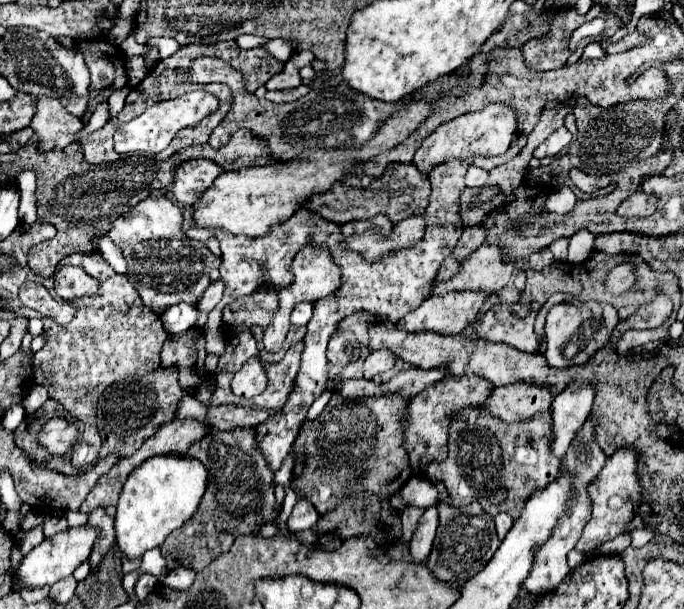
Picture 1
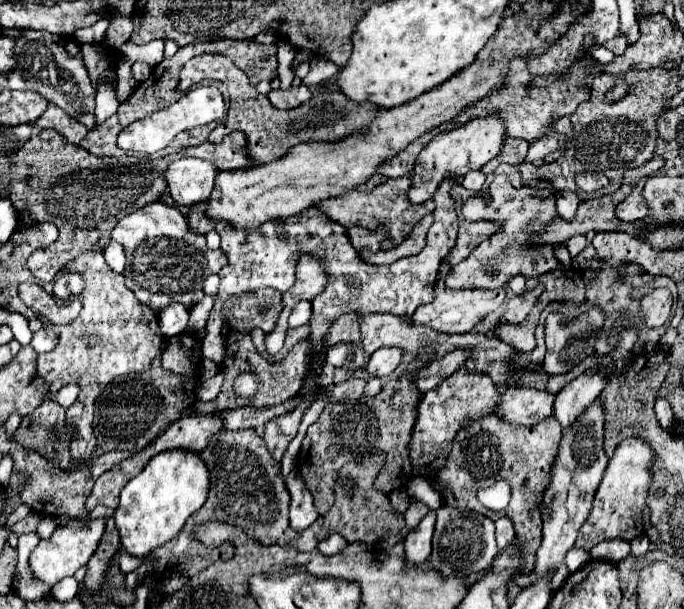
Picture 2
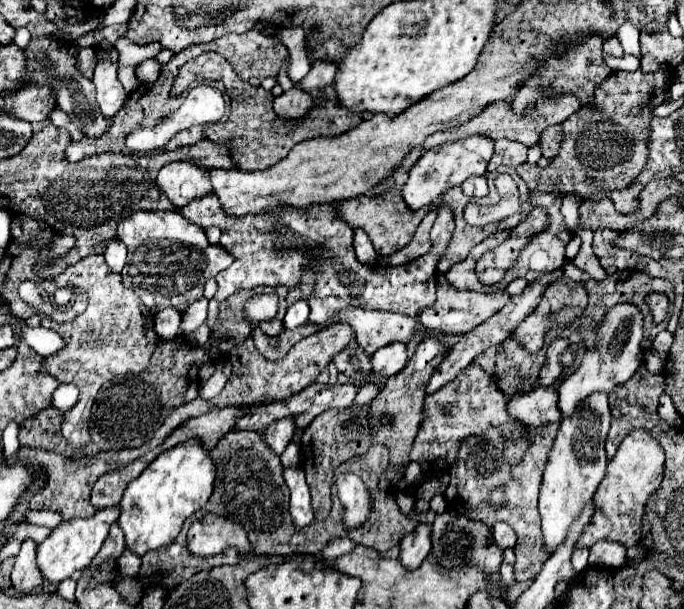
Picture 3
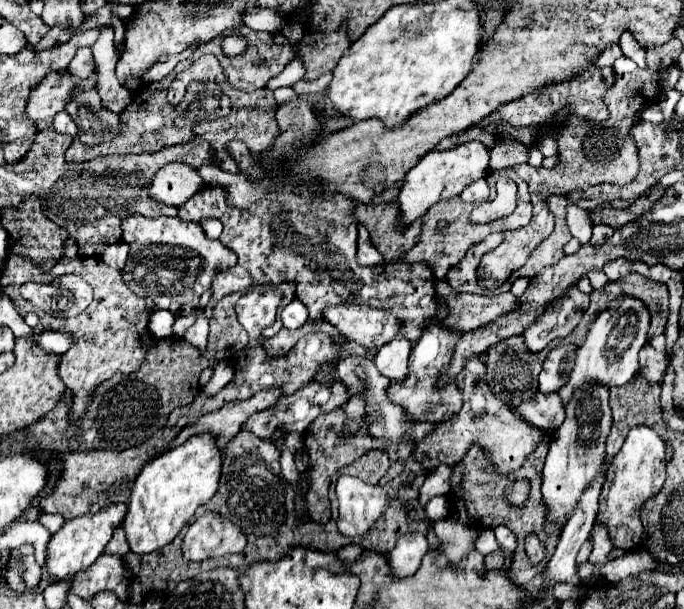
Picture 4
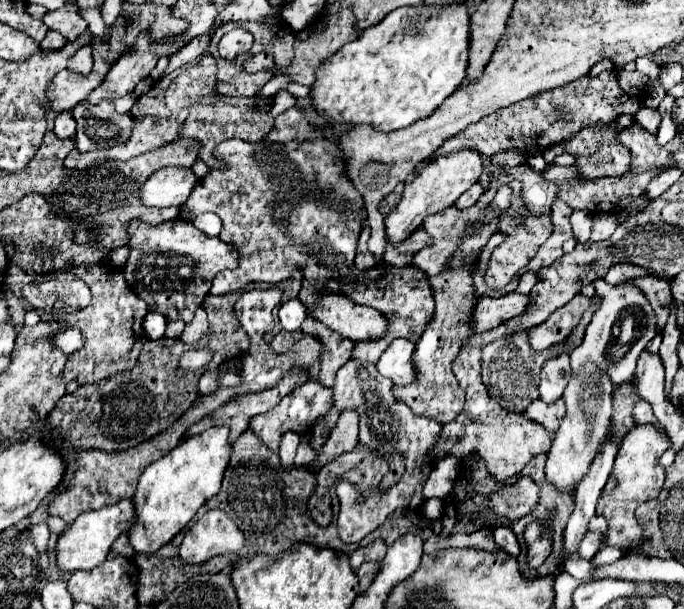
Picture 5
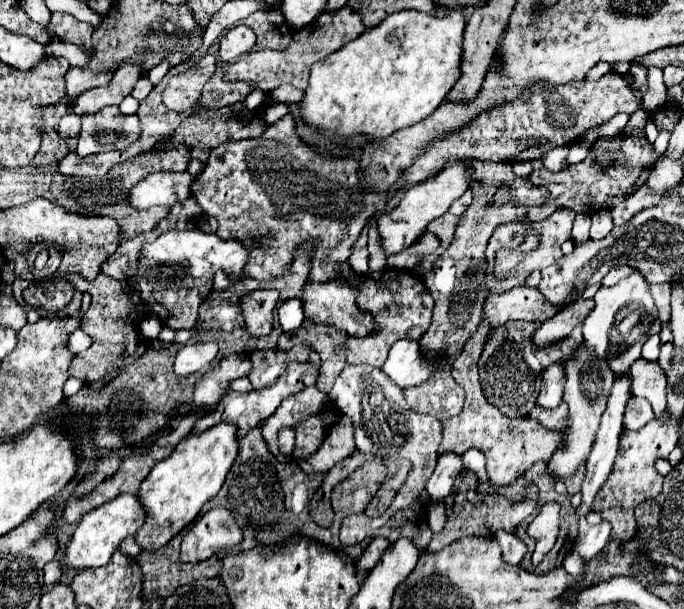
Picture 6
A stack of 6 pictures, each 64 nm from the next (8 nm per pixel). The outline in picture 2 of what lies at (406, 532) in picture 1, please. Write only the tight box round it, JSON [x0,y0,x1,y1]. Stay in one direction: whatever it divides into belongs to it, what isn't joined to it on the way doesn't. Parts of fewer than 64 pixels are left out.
[404,500,430,528]

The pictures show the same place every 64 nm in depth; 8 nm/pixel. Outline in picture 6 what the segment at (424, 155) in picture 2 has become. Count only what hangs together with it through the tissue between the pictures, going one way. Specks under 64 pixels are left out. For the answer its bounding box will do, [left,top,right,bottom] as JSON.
[376,160,470,256]

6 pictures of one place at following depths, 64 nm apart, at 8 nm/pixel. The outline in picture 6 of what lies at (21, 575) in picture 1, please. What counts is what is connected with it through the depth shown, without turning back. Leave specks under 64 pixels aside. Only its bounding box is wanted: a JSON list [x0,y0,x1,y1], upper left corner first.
[66,494,146,568]

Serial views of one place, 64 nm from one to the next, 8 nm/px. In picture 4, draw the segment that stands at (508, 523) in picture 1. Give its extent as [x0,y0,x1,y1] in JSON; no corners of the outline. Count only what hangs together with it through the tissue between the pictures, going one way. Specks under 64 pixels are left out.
[494,526,516,552]

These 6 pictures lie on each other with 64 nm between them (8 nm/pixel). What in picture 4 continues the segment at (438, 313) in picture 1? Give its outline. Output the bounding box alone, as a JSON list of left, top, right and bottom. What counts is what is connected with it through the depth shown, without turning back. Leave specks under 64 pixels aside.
[436,280,518,334]

